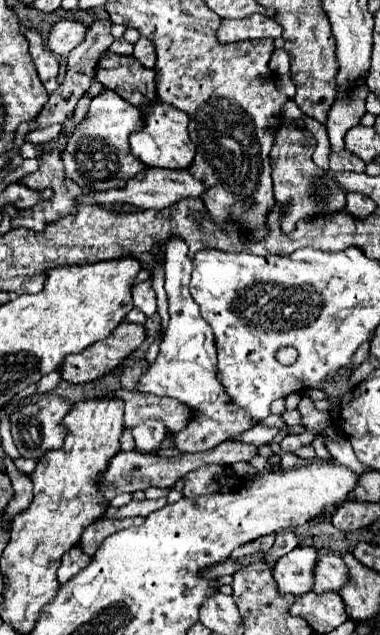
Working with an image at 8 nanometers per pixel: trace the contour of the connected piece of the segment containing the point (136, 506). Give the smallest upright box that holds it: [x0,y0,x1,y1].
[105,497,167,519]

